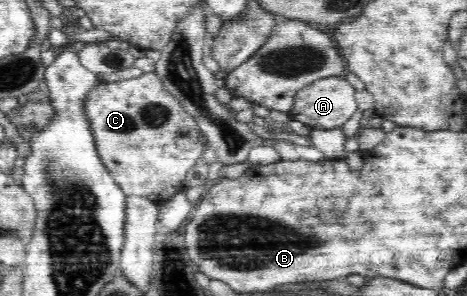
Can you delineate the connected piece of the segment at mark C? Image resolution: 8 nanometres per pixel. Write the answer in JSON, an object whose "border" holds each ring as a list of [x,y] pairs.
{"border":[[[153,71],[121,82],[100,82],[84,101],[84,114],[90,122],[101,162],[127,196],[143,196],[156,204],[164,203],[184,189],[182,182],[187,172],[203,158],[206,138],[198,129],[198,124],[167,92]]]}

